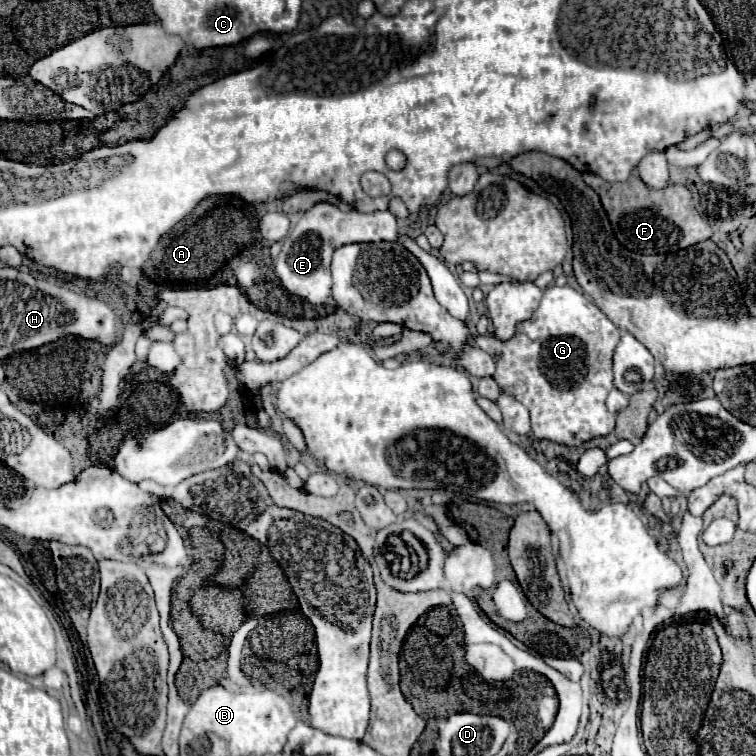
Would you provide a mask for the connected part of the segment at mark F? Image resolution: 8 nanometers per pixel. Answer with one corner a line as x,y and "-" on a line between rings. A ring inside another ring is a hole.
633,172
627,182
607,182
597,174
583,174
583,180
599,194
603,208
611,220
613,232
627,250
639,254
667,254
667,236
669,252
677,252
703,242
713,234
711,226
695,210
691,192
685,186
671,184
663,190
651,190
643,184
637,172

